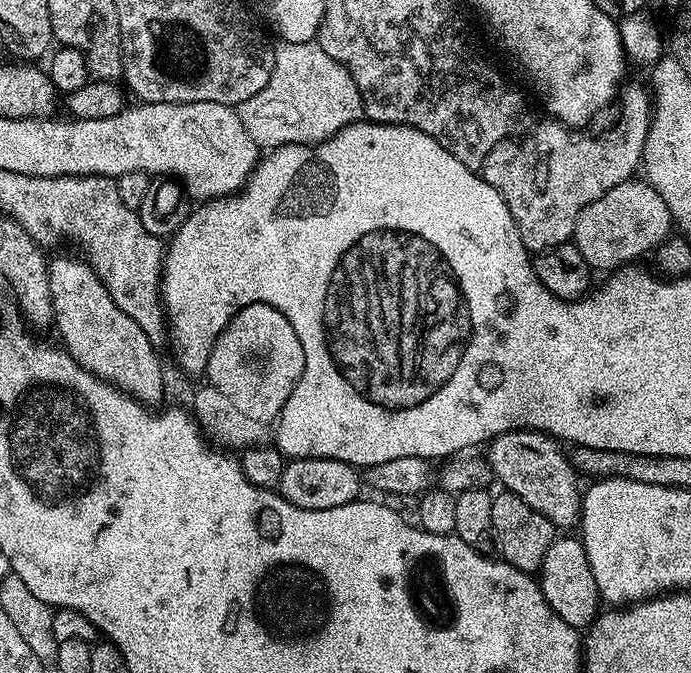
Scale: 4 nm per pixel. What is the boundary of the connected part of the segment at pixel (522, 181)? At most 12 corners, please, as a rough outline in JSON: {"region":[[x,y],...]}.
{"region":[[628,82],[601,136],[544,118],[486,154],[529,253],[569,243],[637,175],[652,97]]}

